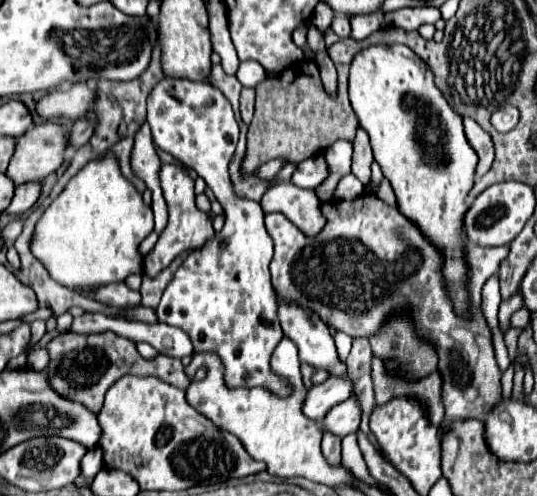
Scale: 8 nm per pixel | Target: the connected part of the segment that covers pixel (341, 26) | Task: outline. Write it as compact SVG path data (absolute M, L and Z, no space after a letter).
M333 16L333 22L331 22L331 30L339 36L339 38L345 38L349 36L351 32L351 24L349 24L349 18L343 18L343 16Z

